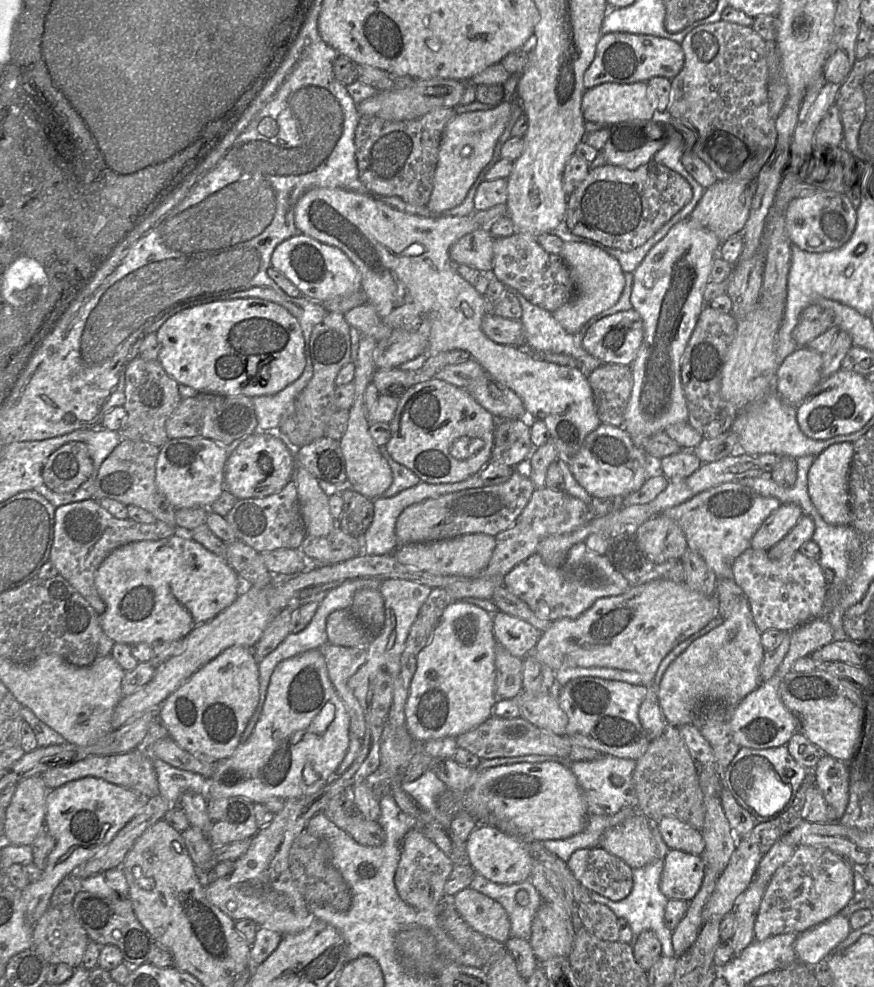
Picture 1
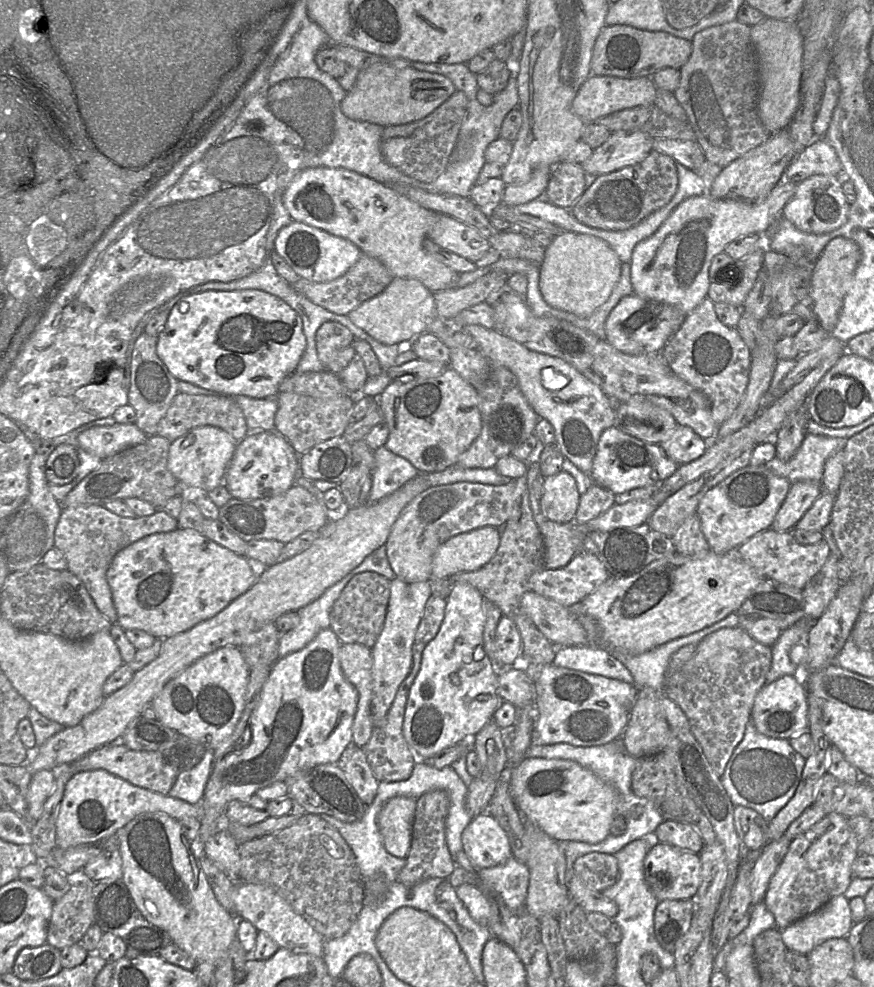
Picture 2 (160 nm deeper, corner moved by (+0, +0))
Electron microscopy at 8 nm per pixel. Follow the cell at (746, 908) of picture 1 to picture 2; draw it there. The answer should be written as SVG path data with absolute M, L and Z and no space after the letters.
M784 835L768 842L753 862L750 884L752 906L763 901L769 882L788 852L790 843L791 840Z

